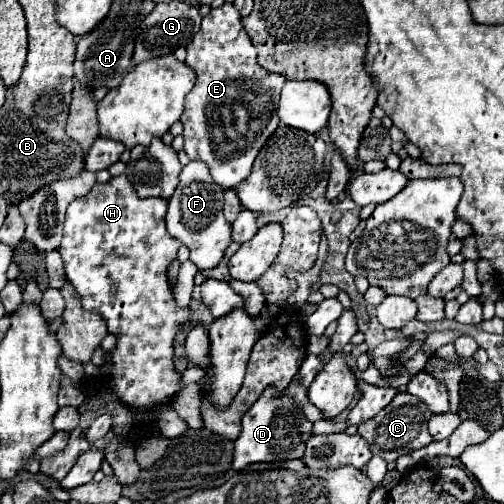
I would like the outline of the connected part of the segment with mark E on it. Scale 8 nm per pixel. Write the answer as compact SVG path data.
M230 3L222 5L220 9L212 9L202 19L200 31L194 35L194 39L186 49L188 49L188 57L184 63L190 69L194 69L196 85L186 95L186 109L180 119L184 125L184 133L182 133L184 151L192 161L204 161L210 169L212 179L222 189L236 189L236 185L244 181L252 171L252 163L258 151L262 149L262 145L278 129L280 119L276 113L276 105L280 99L280 91L286 83L286 77L270 73L258 65L256 49L242 27L242 17L238 9Z

